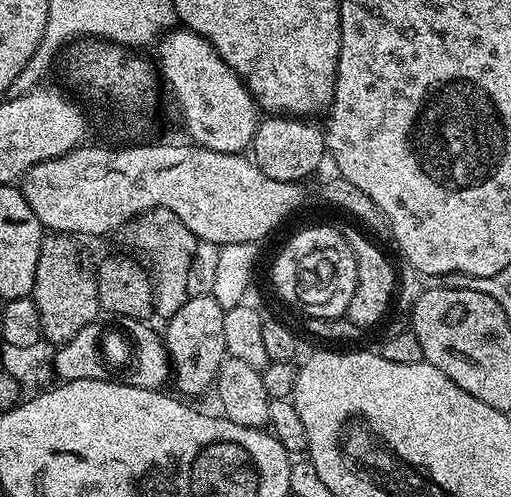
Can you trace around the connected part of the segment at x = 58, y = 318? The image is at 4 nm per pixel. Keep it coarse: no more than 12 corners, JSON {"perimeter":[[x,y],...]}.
{"perimeter":[[70,233],[42,237],[32,298],[47,344],[100,315]]}

